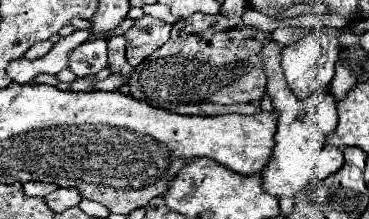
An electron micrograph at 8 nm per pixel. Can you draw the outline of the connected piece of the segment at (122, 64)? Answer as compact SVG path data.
M110 37L108 39L108 65L112 71L124 71L126 77L130 77L132 67L126 61L126 37Z

